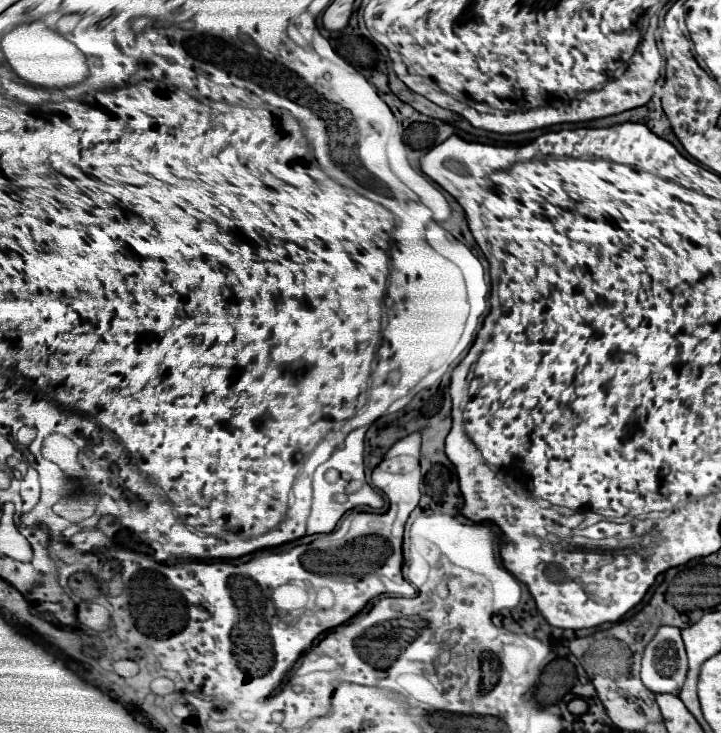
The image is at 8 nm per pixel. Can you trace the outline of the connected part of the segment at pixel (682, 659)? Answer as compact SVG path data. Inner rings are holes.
M663 625L645 645L641 661L641 681L653 693L679 693L687 675L687 655L681 629Z

